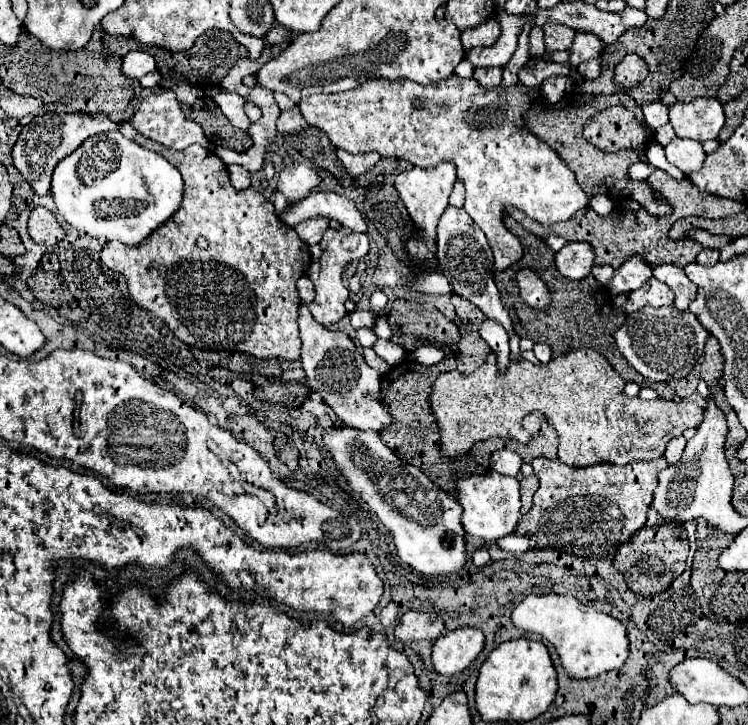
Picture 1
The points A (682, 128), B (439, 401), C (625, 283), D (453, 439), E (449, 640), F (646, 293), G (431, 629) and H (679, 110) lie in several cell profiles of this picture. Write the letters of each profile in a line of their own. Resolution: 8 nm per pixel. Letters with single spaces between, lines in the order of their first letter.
A H
B D
C
E
F
G

